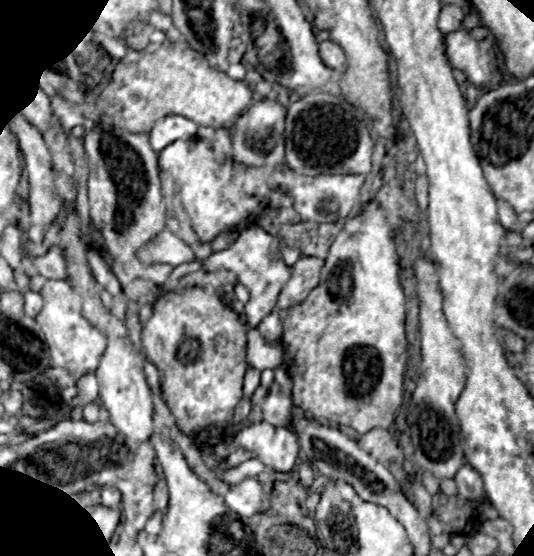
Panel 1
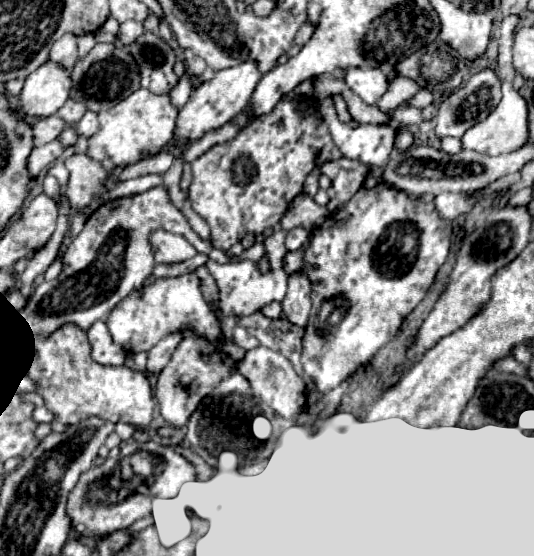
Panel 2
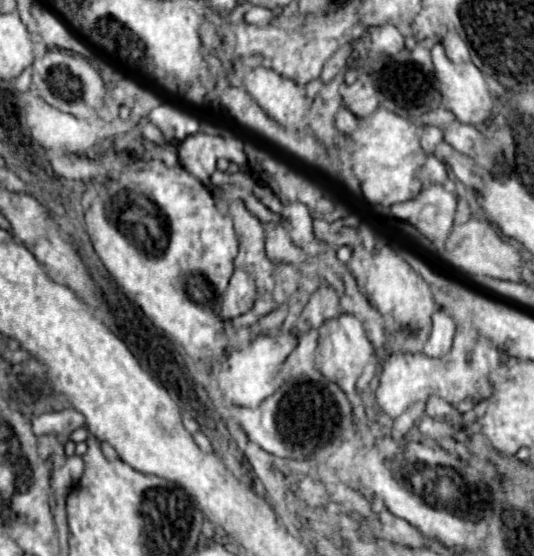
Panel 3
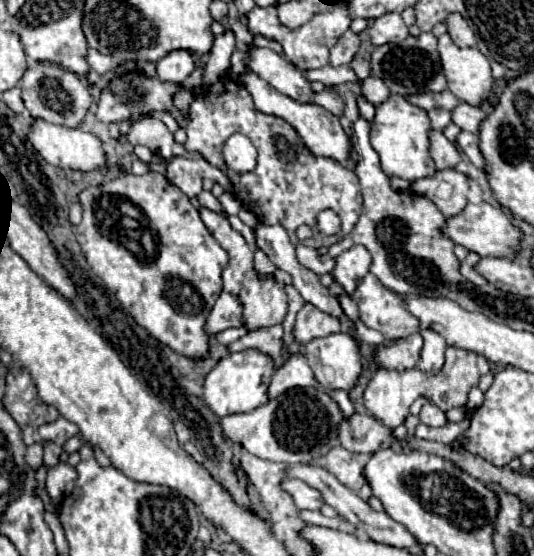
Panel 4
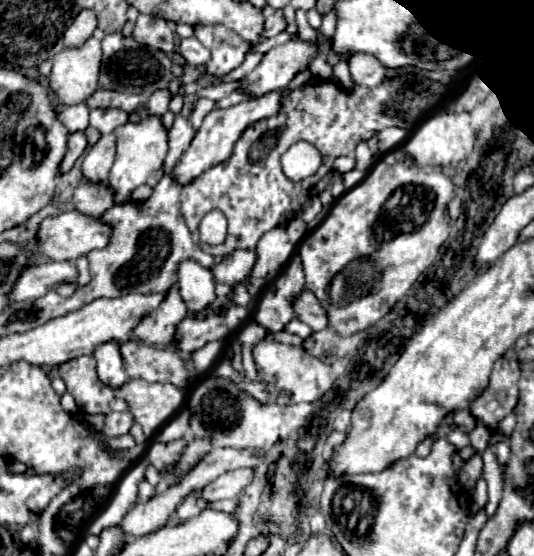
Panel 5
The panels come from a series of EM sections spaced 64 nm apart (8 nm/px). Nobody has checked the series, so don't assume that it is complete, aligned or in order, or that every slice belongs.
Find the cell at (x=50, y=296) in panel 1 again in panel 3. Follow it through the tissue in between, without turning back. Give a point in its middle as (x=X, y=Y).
(x=385, y=151)

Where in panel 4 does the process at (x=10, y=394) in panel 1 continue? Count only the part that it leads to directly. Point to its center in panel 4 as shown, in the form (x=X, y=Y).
(x=390, y=29)

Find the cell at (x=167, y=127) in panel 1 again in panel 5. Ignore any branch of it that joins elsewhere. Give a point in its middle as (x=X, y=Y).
(x=110, y=372)

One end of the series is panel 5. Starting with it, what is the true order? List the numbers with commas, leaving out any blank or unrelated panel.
5, 4, 3, 2, 1

